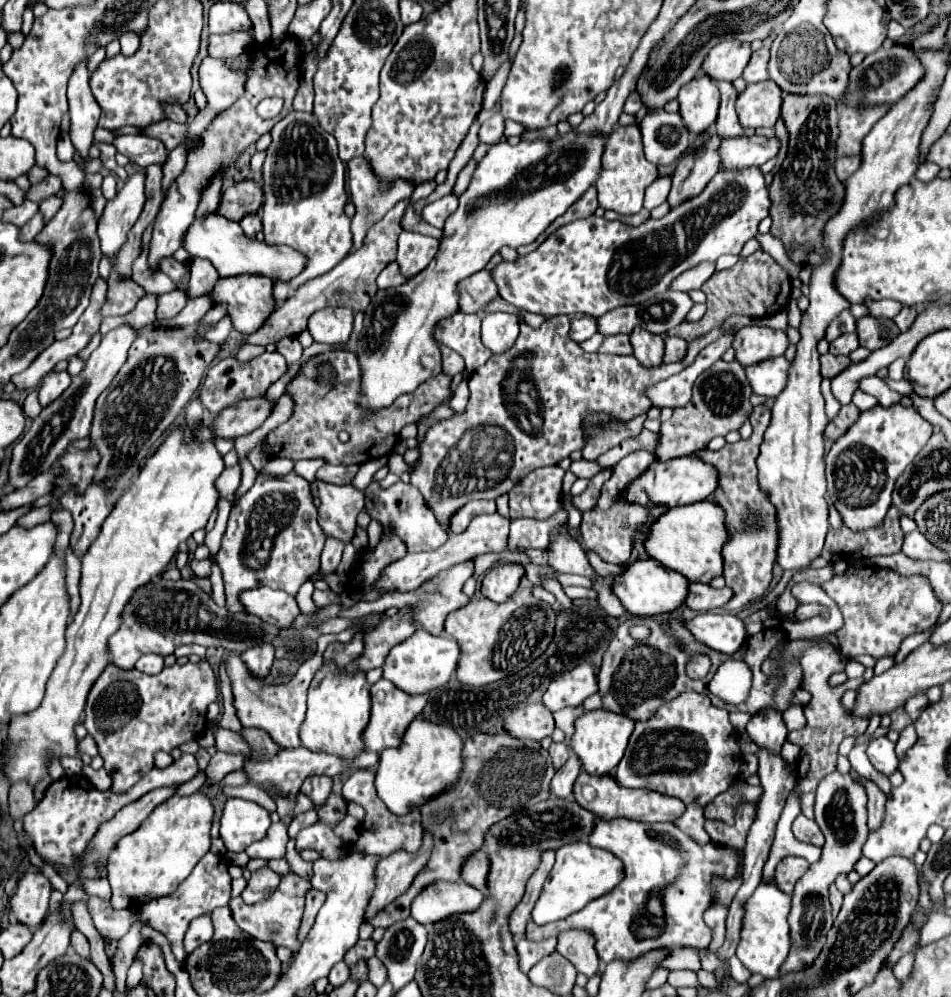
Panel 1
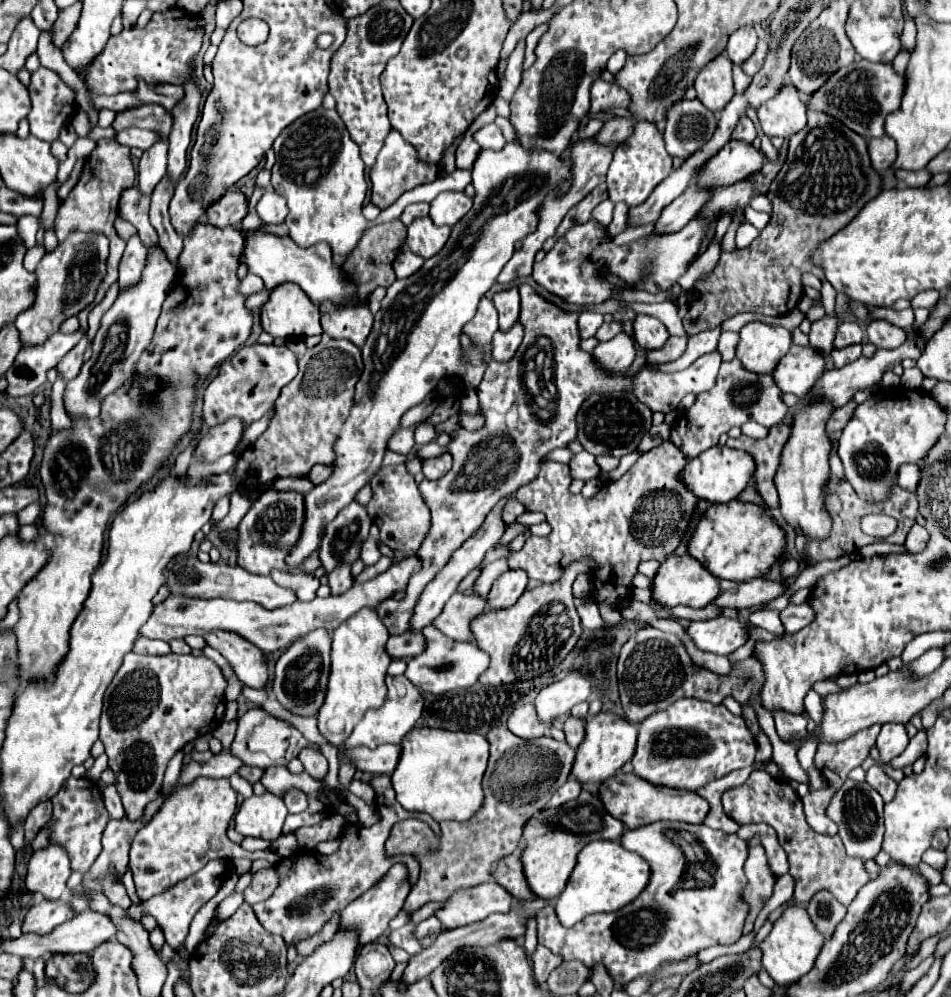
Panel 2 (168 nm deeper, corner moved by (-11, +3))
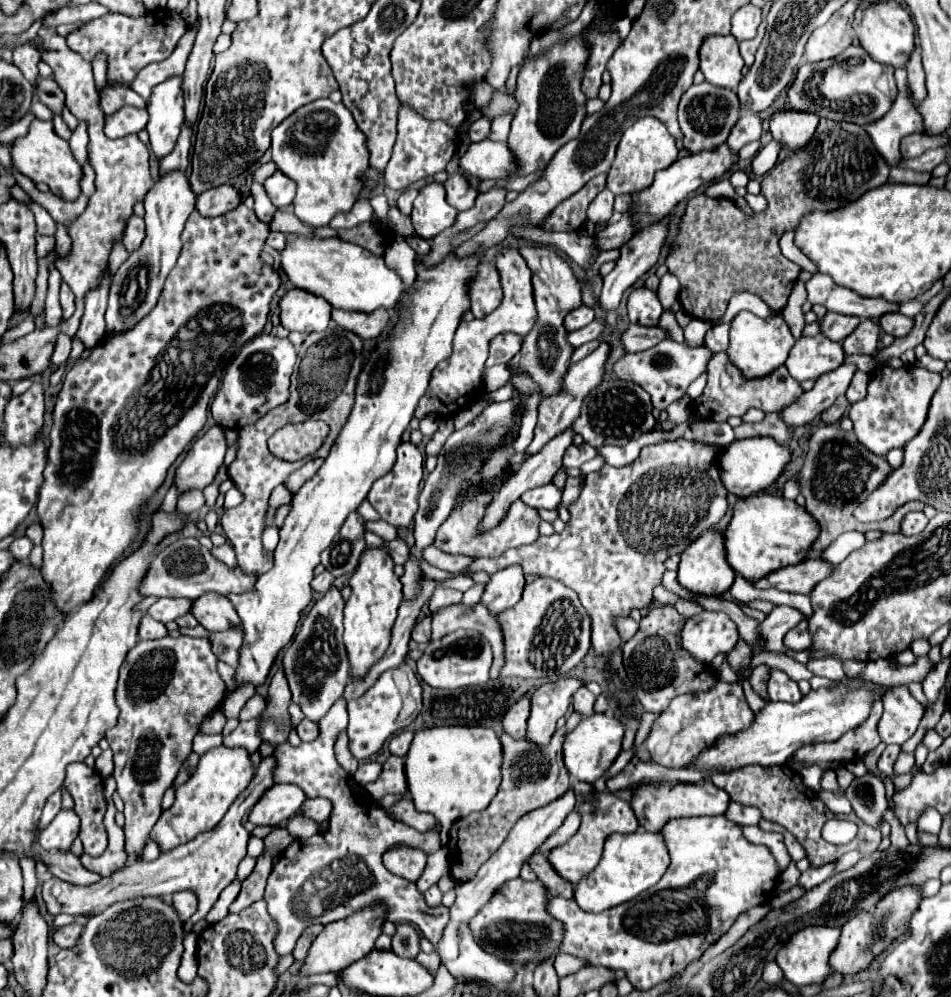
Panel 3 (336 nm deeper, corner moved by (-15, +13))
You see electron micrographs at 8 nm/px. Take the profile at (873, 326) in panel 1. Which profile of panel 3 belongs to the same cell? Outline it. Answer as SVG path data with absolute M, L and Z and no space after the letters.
M887 312L879 318L879 326L883 328L885 334L891 334L891 336L907 336L913 324L915 324L913 318L903 316L899 312Z

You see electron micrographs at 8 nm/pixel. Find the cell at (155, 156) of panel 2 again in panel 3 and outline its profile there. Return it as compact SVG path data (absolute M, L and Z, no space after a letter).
M171 76L169 80L153 88L151 98L147 100L149 124L147 132L151 138L151 150L163 158L167 156L179 136L179 128L185 120L183 116L183 76Z

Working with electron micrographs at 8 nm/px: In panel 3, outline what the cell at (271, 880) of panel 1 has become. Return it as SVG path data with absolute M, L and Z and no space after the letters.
M267 850L257 858L257 864L255 864L253 872L243 880L243 888L229 908L231 912L241 912L247 906L251 906L253 902L263 898L265 884L267 884L267 878L271 874L271 868L273 868L273 856L275 856L275 852Z

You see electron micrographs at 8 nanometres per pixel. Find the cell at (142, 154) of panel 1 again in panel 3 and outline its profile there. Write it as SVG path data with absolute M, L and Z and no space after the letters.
M123 106L119 112L105 116L105 134L109 138L123 138L127 134L137 134L147 126L147 110L135 106Z

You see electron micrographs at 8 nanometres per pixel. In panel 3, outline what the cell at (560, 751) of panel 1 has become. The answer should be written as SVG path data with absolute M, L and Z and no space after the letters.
M581 686L581 688L575 692L573 710L581 712L583 718L587 718L587 716L593 714L593 704L595 704L595 700L597 700L597 698L595 698L595 696L585 688L585 686Z

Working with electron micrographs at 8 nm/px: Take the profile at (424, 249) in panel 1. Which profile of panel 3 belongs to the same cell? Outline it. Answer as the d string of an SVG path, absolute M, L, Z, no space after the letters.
M429 182L419 190L411 212L411 222L419 236L427 240L435 238L455 222L455 216L457 212L447 204L441 182Z

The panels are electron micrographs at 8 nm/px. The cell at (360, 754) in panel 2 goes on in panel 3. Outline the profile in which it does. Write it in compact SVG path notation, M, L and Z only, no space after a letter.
M403 730L403 732L395 734L395 736L389 740L389 752L395 754L395 756L403 756L403 758L405 758L407 752L409 752L411 742L413 742L413 732Z

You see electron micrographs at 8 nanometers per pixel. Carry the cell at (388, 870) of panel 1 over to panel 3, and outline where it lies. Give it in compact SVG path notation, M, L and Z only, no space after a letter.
M357 912L355 916L327 924L321 930L321 934L313 940L307 952L307 958L299 970L299 976L309 976L317 972L339 972L347 968L347 964L353 964L355 960L363 958L375 946L375 940L381 934L383 922L385 920L379 920L379 912Z

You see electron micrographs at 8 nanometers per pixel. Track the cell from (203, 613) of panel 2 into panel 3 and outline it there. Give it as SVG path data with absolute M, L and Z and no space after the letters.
M159 598L147 612L155 620L167 624L167 622L177 620L179 616L187 614L189 608L191 608L191 600L183 600L183 598Z

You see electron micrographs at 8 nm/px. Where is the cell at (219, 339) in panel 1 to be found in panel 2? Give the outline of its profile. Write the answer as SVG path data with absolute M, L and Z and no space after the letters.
M263 288L261 292L249 296L245 302L246 307L248 309L255 310L258 307L262 306L267 301L267 298L269 297L269 292L269 289Z

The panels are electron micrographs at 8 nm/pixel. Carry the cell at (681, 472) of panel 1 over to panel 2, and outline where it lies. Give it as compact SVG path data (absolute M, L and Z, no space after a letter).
M713 446L713 448L705 450L703 454L691 458L687 462L687 466L681 470L679 480L697 498L717 504L717 502L729 502L729 500L737 498L737 494L741 490L745 490L745 486L751 482L753 470L755 470L755 466L753 466L749 454L745 454L741 450L731 450L727 446Z

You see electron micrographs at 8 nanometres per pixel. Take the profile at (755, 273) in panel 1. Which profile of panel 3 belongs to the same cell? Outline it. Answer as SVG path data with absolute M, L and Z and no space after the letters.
M821 120L815 140L811 140L799 156L787 156L763 178L761 194L767 198L767 208L763 212L745 216L733 200L709 198L705 194L693 196L687 202L679 222L679 236L665 262L669 272L681 282L679 302L683 310L699 320L721 318L733 294L751 292L773 312L781 312L801 272L801 268L779 250L783 232L795 230L805 212L813 208L841 208L867 190L885 184L887 176L889 164L875 152L863 126Z

